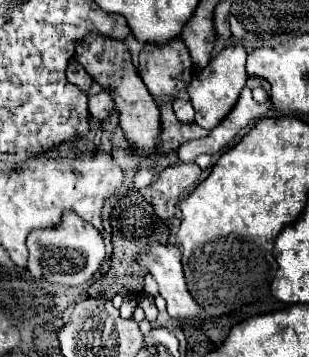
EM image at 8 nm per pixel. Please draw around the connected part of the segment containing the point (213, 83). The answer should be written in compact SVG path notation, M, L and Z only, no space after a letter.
M230 45L226 49L222 49L210 63L208 67L204 67L202 71L198 71L198 75L192 79L192 83L188 85L188 97L196 109L196 123L204 129L214 129L236 105L240 91L246 85L246 49L242 45Z

